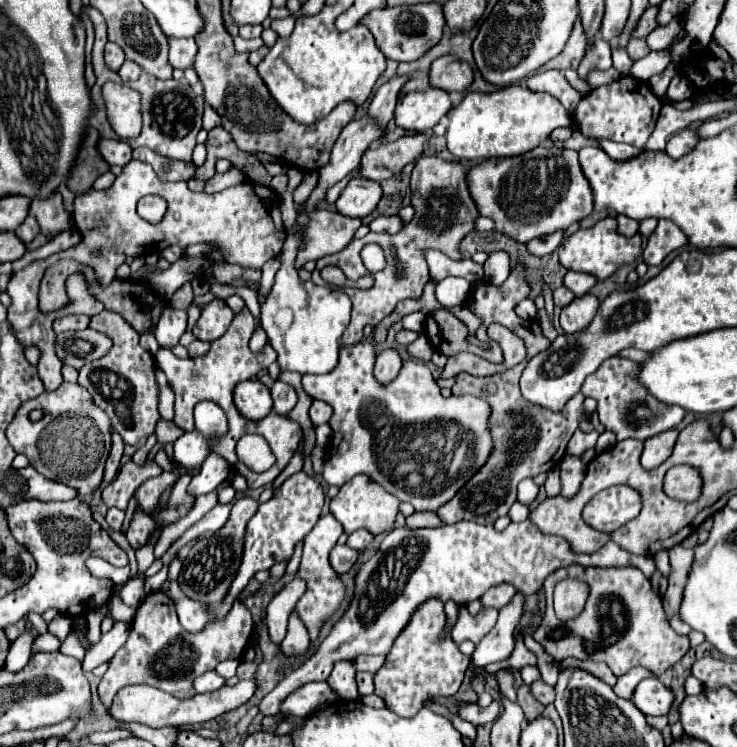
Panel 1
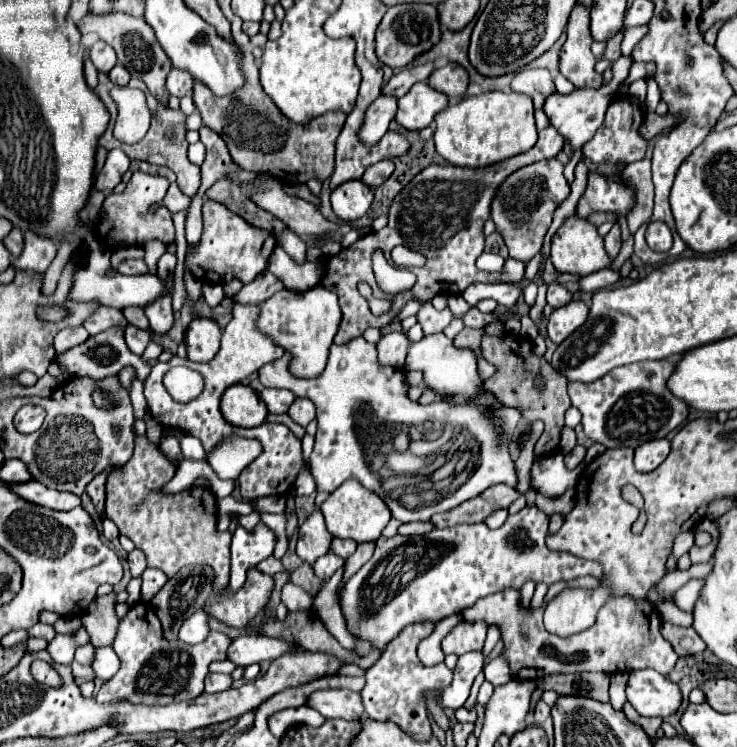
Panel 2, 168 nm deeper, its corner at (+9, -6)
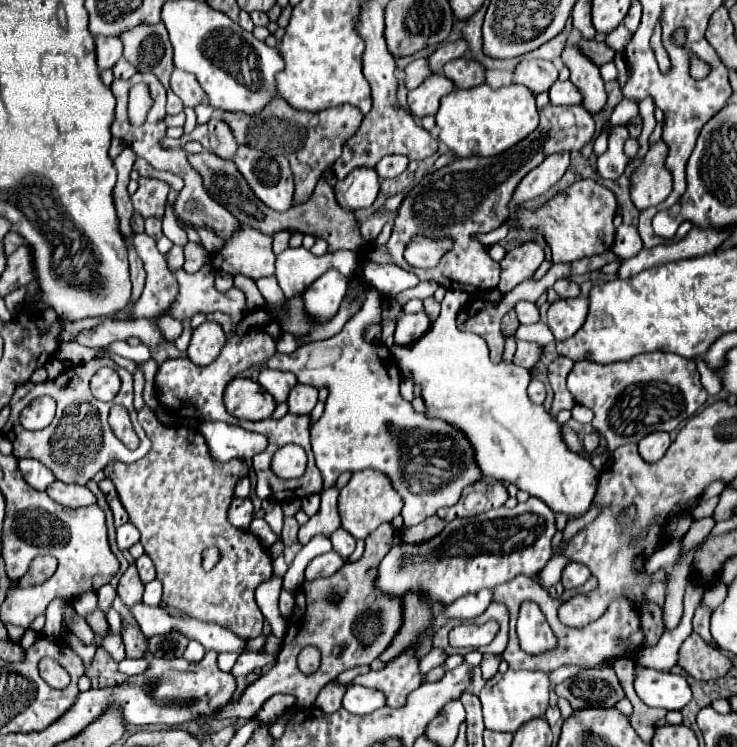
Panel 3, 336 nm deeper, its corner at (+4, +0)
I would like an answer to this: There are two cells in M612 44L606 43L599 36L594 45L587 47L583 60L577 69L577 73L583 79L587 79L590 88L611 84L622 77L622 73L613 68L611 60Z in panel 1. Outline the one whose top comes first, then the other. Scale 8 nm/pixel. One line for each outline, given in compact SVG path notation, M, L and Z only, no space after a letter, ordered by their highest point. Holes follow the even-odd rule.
M599 36L596 37L594 45L587 47L583 60L577 69L577 73L583 79L587 79L590 69L608 70L613 65L611 60L612 44L606 43Z
M608 68L608 70L597 70L590 69L590 72L587 72L587 83L590 88L596 89L599 86L606 84L611 84L611 82L616 82L622 77L622 73L616 68Z

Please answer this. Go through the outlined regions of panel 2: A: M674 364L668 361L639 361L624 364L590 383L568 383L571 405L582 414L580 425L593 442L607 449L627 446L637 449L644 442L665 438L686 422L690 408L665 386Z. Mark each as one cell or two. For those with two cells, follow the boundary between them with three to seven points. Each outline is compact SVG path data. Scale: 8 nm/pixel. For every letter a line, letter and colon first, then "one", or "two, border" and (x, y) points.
A: one

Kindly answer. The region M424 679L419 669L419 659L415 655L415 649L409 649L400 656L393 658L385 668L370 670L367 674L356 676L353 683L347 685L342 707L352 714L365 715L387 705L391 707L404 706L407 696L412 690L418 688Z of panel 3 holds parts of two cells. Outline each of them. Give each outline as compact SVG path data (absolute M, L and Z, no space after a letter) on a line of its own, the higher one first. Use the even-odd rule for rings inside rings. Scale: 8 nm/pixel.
M409 649L393 658L385 668L370 670L367 674L356 676L353 683L382 691L388 706L400 707L406 704L407 696L418 688L424 679L415 649Z
M354 683L347 685L342 700L342 707L346 711L352 714L365 715L384 706L387 706L386 696L382 691L355 685Z

